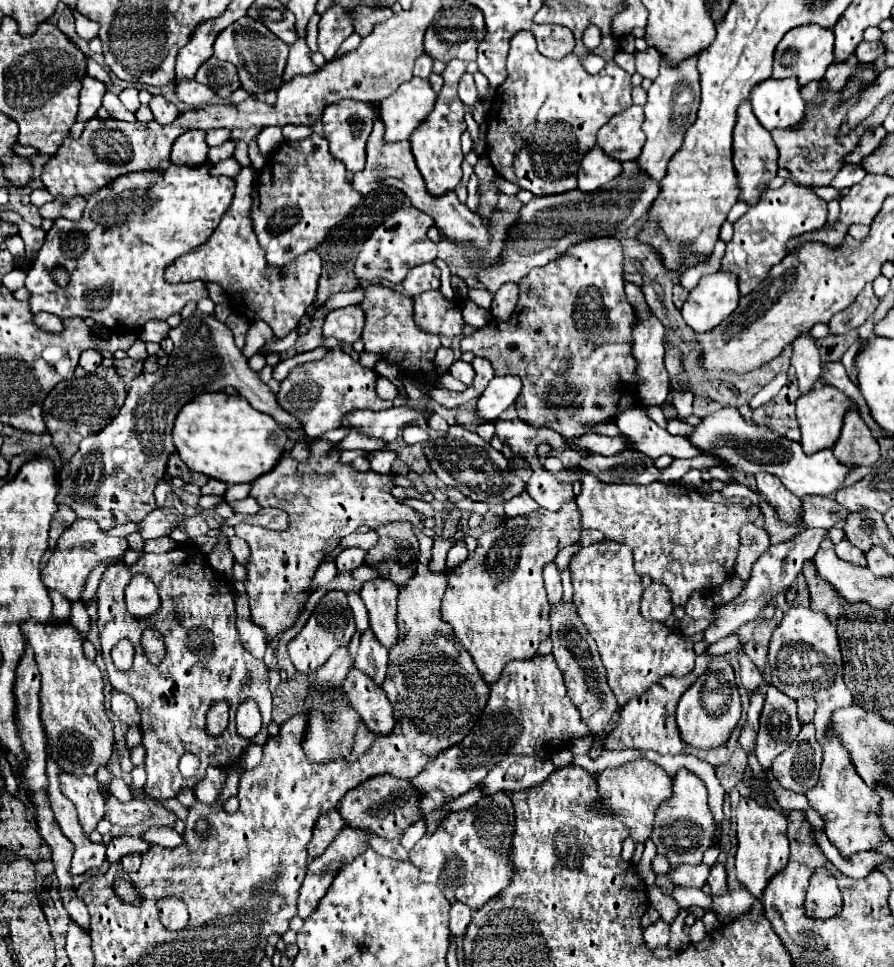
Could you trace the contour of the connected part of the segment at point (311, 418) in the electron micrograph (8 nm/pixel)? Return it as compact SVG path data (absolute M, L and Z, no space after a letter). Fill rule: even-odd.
M333 347L321 361L293 367L287 379L281 381L281 387L277 393L277 403L301 423L301 429L285 427L287 437L291 441L301 441L303 437L323 435L331 429L337 429L341 415L353 409L371 409L371 411L389 409L393 401L383 401L377 397L375 381L377 381L377 373L363 369L341 347Z

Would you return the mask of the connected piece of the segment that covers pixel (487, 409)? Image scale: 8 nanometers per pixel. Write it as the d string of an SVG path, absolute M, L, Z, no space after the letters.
M517 375L491 379L491 383L487 385L487 391L483 391L483 395L477 401L479 417L485 421L497 419L511 403L515 403L515 399L521 393L521 387L523 383Z

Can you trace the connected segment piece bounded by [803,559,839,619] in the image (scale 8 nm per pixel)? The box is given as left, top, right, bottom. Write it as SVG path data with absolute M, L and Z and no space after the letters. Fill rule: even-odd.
M807 559L807 563L803 563L803 575L807 579L809 593L811 593L811 609L823 611L831 619L839 617L839 595L835 587L831 587L827 581L823 581L817 575L813 559Z

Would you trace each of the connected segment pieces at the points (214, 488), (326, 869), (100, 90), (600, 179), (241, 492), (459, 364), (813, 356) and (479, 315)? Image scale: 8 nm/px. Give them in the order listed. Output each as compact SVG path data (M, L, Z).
M209 479L209 481L201 487L201 493L203 493L203 495L223 495L225 489L227 489L225 483L219 483L219 481L215 481L215 479Z
M345 827L345 829L333 839L333 843L327 847L327 851L325 851L321 857L315 857L315 859L307 865L307 875L305 875L305 881L303 881L303 885L301 885L299 901L297 901L297 909L299 909L299 917L301 917L301 919L307 919L307 917L315 911L317 903L323 899L323 895L325 895L327 889L331 887L331 883L333 883L337 871L339 871L343 865L351 863L357 855L361 855L363 851L367 851L367 849L369 849L369 841L371 841L373 837L375 837L375 833L369 831L369 829Z
M85 75L83 77L83 89L81 89L81 105L79 105L79 119L75 123L75 127L71 127L69 135L71 137L79 137L83 127L85 127L85 121L95 117L97 109L101 107L101 97L105 93L105 83L91 77L91 75Z
M593 147L583 157L581 169L579 169L579 189L583 193L597 191L605 183L613 181L621 173L621 163L615 163L615 159L607 159L599 147Z
M249 483L239 485L239 487L229 487L229 489L227 489L227 493L225 493L225 501L227 501L227 503L241 501L241 499L245 499L245 497L249 495L249 489L251 489L251 485L249 485Z
M457 359L457 361L451 365L449 373L451 373L455 379L459 379L461 383L465 383L465 385L471 385L473 379L475 379L475 371L473 371L471 363L465 363L465 361L461 361L461 359Z
M799 335L793 343L793 357L791 357L793 373L799 381L799 391L809 393L813 389L813 383L821 379L821 361L819 351L815 347L815 339L807 335Z
M465 299L463 301L463 319L466 325L479 329L488 323L490 314L485 309L478 307L470 299Z

